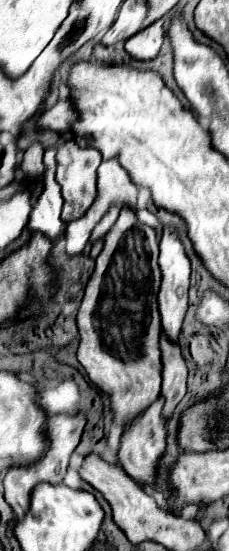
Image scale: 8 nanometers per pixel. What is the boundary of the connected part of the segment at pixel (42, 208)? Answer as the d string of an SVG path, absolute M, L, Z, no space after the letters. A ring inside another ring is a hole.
M58 144L46 148L46 154L44 154L44 166L46 166L44 188L42 188L38 204L34 206L34 210L30 214L30 222L28 222L30 232L42 232L54 242L64 232L64 224L62 224L62 218L60 218L62 194L60 194L60 184L54 178L56 152L58 152Z

